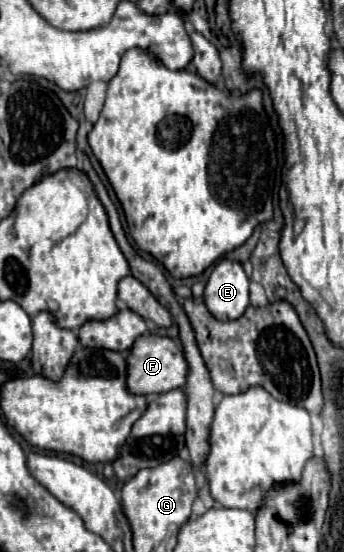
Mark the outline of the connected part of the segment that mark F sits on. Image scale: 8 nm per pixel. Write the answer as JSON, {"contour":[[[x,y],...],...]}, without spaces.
{"contour":[[[143,334],[135,340],[131,350],[127,352],[127,388],[131,394],[151,396],[163,394],[173,388],[183,388],[187,380],[187,362],[183,350],[177,342],[167,336]]]}

